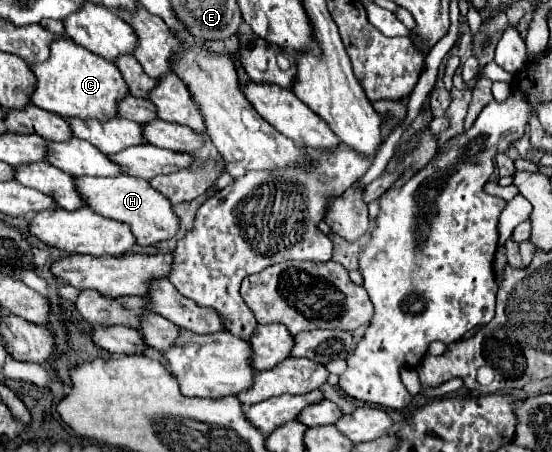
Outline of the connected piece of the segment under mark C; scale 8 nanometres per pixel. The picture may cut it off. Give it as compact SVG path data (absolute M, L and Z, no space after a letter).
M60 38L50 44L50 56L44 62L28 64L36 76L34 92L30 102L42 110L54 112L58 116L78 116L78 118L116 118L116 102L128 96L126 82L120 78L114 62L108 62L86 48L78 46L70 38Z

